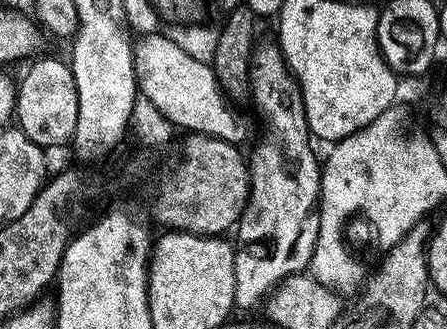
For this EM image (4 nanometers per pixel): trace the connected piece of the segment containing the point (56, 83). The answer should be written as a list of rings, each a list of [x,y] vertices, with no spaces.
[[[35,58],[29,64],[31,67],[27,69],[22,83],[20,79],[17,84],[16,123],[37,147],[51,149],[73,140],[78,120],[78,98],[69,62],[42,58]]]

